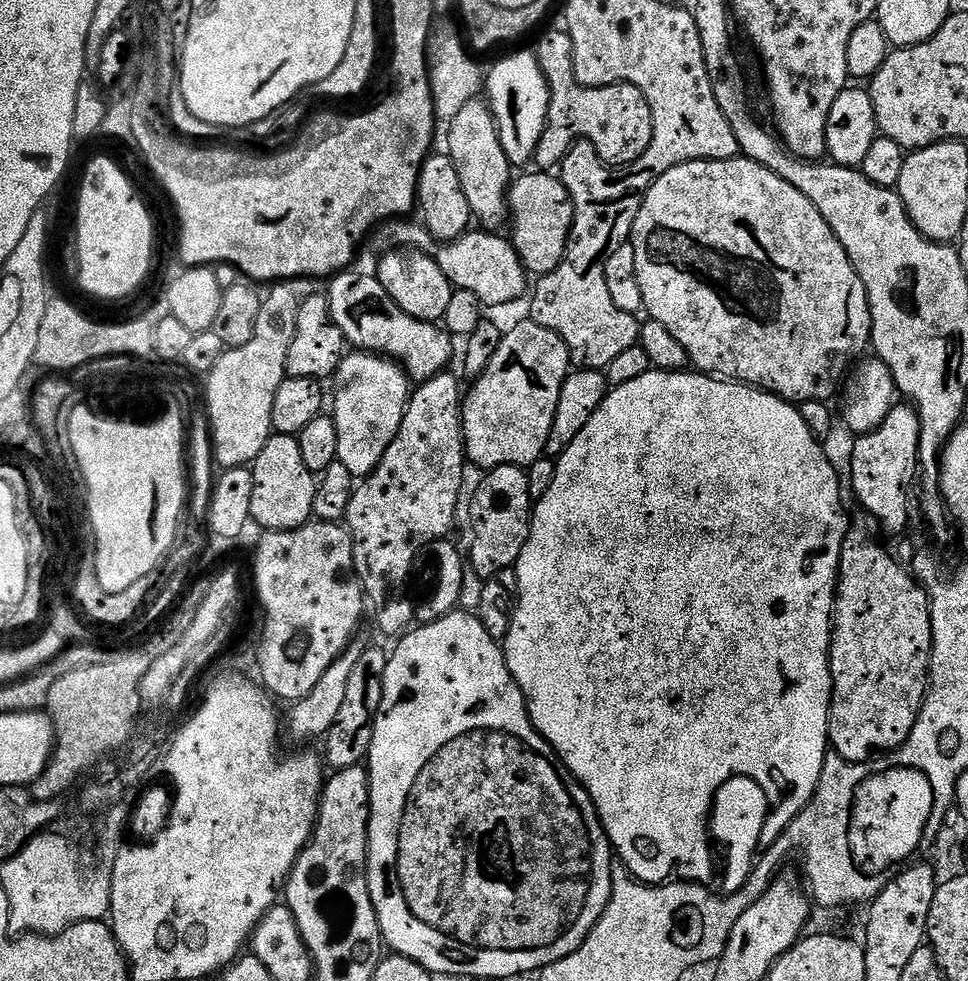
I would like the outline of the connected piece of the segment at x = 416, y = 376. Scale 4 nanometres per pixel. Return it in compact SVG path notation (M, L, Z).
M345 270L333 275L330 280L332 285L326 289L330 314L334 318L338 330L342 330L345 341L353 349L395 360L416 382L430 380L445 371L449 367L448 363L452 360L453 337L443 327L427 320L419 320L402 311L394 302L394 298L390 298L390 294L386 294L386 286L382 286L379 275L367 276L364 272L352 271Z

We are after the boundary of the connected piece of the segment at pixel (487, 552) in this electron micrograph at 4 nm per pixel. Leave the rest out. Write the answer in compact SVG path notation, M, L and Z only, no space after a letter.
M513 464L498 466L487 473L488 476L476 488L472 496L472 505L468 508L468 516L472 519L472 560L470 556L470 568L481 576L481 581L487 582L499 577L501 572L507 572L515 565L516 560L522 554L522 546L530 538L530 526L532 525L532 510L534 501L530 494L530 482L527 471Z

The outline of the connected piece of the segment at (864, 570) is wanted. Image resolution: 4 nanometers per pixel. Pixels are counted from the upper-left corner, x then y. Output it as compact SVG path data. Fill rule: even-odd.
M853 527L842 546L840 575L836 577L836 607L834 609L834 631L832 634L832 710L828 718L828 739L835 755L849 764L869 763L879 752L891 754L902 747L914 730L920 708L924 705L930 687L930 669L932 666L932 606L928 603L928 593L923 584L907 567L904 568L867 532L864 528Z

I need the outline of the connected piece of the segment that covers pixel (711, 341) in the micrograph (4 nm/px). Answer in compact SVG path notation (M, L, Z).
M739 155L729 160L691 160L682 162L666 174L656 177L650 190L644 196L638 218L632 227L630 249L632 248L632 268L636 271L636 284L640 287L640 296L644 299L644 308L651 319L662 322L674 338L678 338L682 350L686 350L693 369L713 378L723 378L729 382L751 384L754 388L763 388L781 396L797 406L811 400L831 401L831 396L841 391L842 381L849 375L850 369L858 358L870 348L872 339L872 315L868 305L866 286L862 286L862 278L854 270L842 242L834 238L834 230L818 214L818 206L802 194L802 190L794 190L790 182L778 178L766 166L758 166L750 158Z

